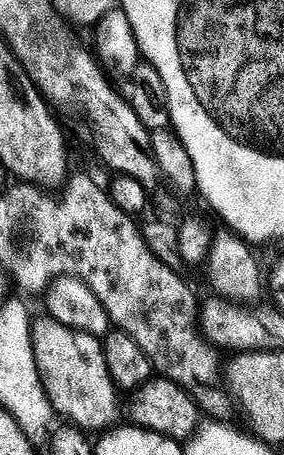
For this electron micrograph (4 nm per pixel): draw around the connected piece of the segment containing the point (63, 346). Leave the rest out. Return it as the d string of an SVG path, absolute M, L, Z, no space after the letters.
M50 316L43 317L42 322L39 320L33 322L33 351L35 352L35 360L37 361L37 371L41 377L41 383L43 388L49 393L49 402L53 405L54 411L58 415L61 414L65 418L70 418L75 425L81 430L101 430L100 432L108 431L110 428L116 427L118 423L122 421L121 418L121 402L117 397L119 397L119 391L117 385L114 384L111 378L111 372L107 368L107 360L105 359L105 347L103 345L102 339L93 335L85 334L83 331L72 330L70 327L65 327L63 324L56 322L55 319Z

